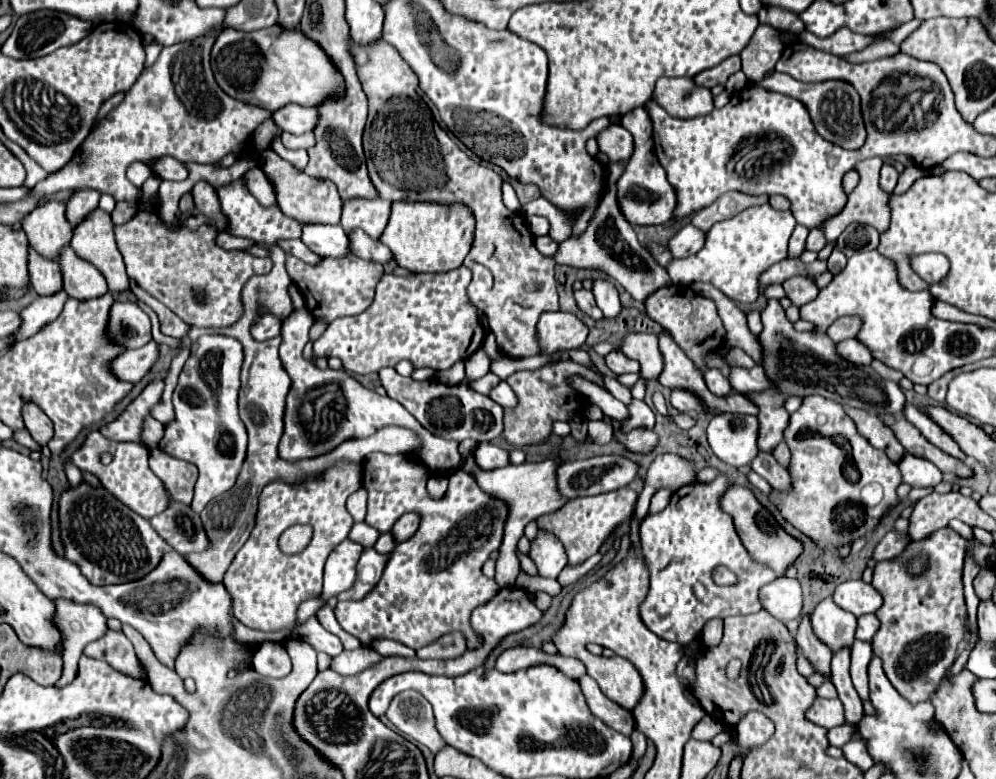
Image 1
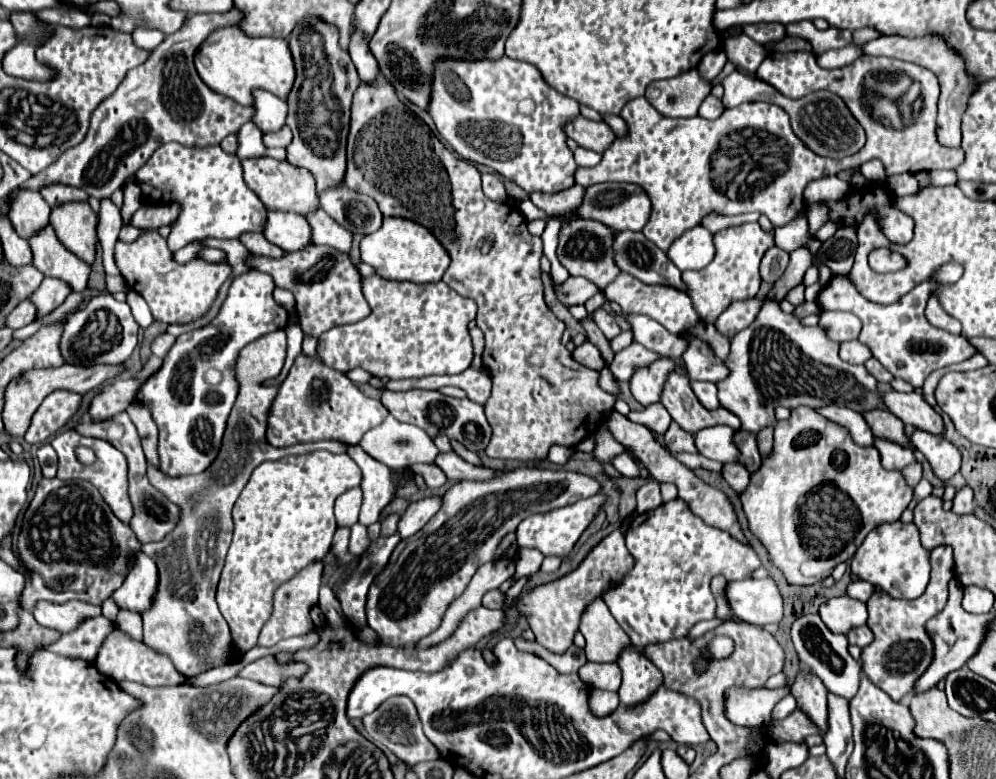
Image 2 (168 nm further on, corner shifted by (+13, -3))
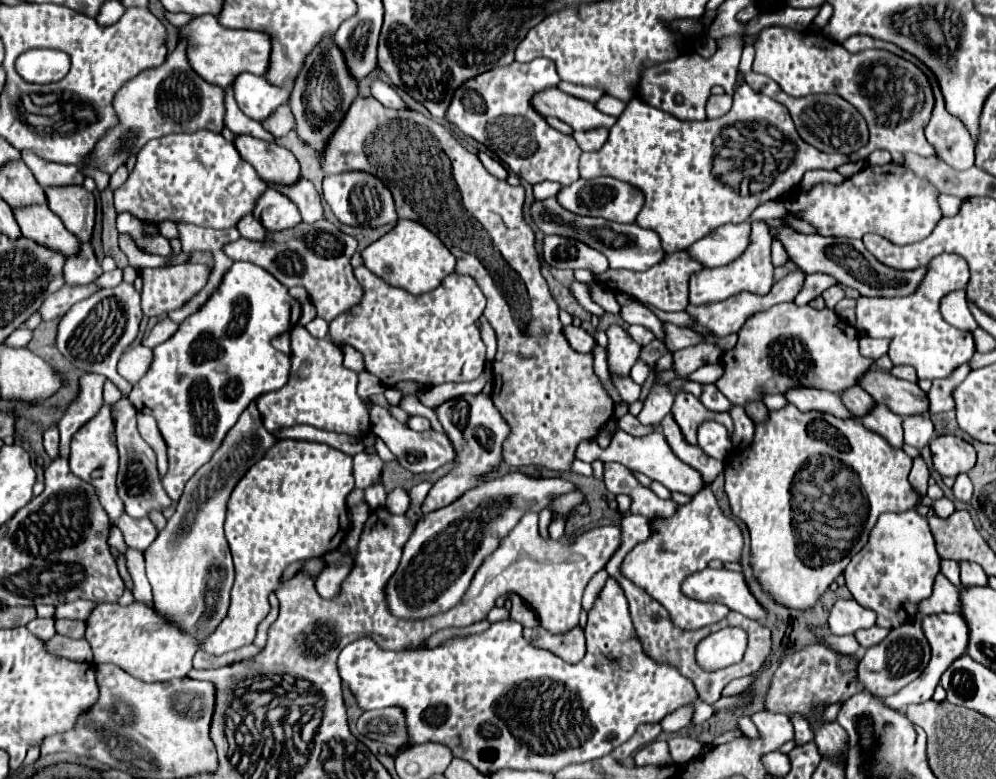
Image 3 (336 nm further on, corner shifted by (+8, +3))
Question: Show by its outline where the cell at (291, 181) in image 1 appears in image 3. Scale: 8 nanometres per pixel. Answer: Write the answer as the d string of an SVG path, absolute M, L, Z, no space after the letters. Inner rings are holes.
M249 135L235 137L233 145L237 147L239 155L253 165L253 169L265 183L291 187L301 179L301 165L285 147L253 139Z

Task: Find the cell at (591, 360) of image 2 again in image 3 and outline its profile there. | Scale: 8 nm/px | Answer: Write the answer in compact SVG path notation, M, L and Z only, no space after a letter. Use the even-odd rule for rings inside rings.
M573 325L565 327L565 337L577 353L593 353L593 349L597 345L595 339L581 327L573 327Z

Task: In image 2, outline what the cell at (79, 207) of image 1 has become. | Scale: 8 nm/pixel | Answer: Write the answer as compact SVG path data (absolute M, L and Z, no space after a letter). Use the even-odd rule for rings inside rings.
M52 183L52 185L44 185L40 189L40 195L46 199L46 203L50 207L60 205L60 203L70 203L70 201L86 201L88 195L82 189L70 187L70 185L62 185L62 183Z

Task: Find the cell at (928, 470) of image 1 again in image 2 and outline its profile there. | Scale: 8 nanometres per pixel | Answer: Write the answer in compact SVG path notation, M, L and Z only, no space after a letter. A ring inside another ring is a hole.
M876 437L874 439L874 447L880 451L884 469L900 469L902 471L906 465L910 465L912 461L916 461L914 453L908 447L902 447L902 445L894 443L894 441Z

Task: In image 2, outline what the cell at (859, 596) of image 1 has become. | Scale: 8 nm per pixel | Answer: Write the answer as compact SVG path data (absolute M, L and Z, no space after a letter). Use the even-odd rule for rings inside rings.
M844 595L844 597L828 599L824 605L820 605L820 617L832 633L846 635L850 629L866 625L868 611L866 611L866 603Z

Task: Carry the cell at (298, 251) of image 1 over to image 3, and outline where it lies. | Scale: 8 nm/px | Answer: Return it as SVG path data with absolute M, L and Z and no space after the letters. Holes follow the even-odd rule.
M253 215L243 217L243 219L237 223L237 229L239 229L241 237L253 239L253 241L265 241L265 239L267 239L267 229L261 227L261 223L259 223Z

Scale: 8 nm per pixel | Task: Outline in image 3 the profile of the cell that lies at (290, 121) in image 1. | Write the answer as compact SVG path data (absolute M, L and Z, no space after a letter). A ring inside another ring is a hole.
M251 73L239 75L233 83L233 91L241 111L255 121L265 121L289 99L289 91L285 87L273 87L265 77Z

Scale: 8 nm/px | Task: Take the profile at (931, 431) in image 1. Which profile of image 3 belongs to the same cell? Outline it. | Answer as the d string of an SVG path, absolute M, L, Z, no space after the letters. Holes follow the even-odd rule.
M939 435L929 443L933 467L943 477L957 477L975 465L975 449L957 435Z

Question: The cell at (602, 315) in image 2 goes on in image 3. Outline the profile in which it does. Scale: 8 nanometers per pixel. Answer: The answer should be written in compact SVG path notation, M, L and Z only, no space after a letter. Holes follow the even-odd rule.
M609 325L605 333L609 337L609 371L617 375L629 375L629 369L639 357L641 345L637 345L621 325Z

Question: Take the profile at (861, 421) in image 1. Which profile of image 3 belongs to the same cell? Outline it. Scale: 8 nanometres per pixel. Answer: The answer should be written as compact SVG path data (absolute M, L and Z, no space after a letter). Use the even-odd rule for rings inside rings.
M795 387L793 391L785 393L785 397L789 399L789 403L799 407L801 411L821 411L821 413L837 415L839 419L857 419L841 403L841 397L829 391L817 391L813 387Z

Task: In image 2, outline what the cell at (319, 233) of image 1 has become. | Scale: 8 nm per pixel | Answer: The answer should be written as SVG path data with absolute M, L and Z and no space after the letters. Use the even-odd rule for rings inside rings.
M268 211L264 237L284 251L296 251L296 249L304 249L304 245L310 245L308 223L304 215L296 215L296 213Z

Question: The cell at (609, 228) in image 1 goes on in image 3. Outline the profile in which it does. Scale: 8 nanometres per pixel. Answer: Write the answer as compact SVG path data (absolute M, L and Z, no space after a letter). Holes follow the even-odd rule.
M561 235L545 237L543 259L559 269L589 269L595 277L609 269L605 255L597 249L581 243L579 239L563 239Z

